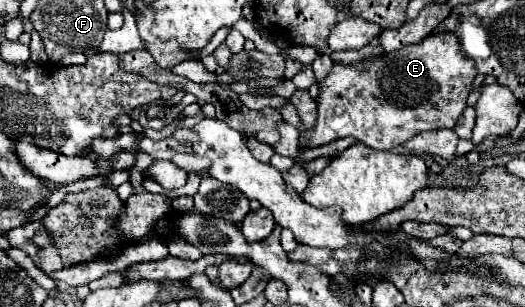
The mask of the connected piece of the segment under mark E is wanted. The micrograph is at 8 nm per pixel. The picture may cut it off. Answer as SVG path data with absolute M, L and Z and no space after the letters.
M441 31L425 37L421 43L383 53L375 57L371 69L365 69L361 61L353 65L333 63L331 73L319 83L319 115L309 135L311 149L341 137L355 137L371 149L389 151L427 129L451 129L467 107L475 75L475 61L461 51L457 35L451 31Z

